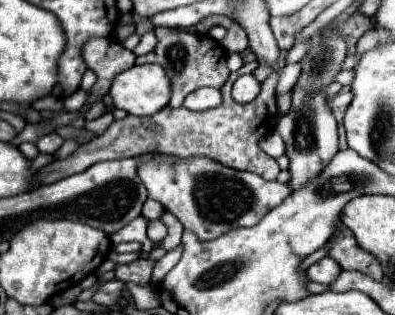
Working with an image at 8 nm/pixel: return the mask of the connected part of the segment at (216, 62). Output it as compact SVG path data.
M158 27L156 35L158 35L156 49L148 55L136 57L136 65L158 63L160 67L164 67L166 77L172 81L172 97L170 97L168 107L172 109L180 107L184 103L184 97L200 87L220 89L224 85L230 71L226 67L226 53L222 53L222 47L218 41L214 41L212 37L204 33L186 33L186 31L176 33L168 27Z

